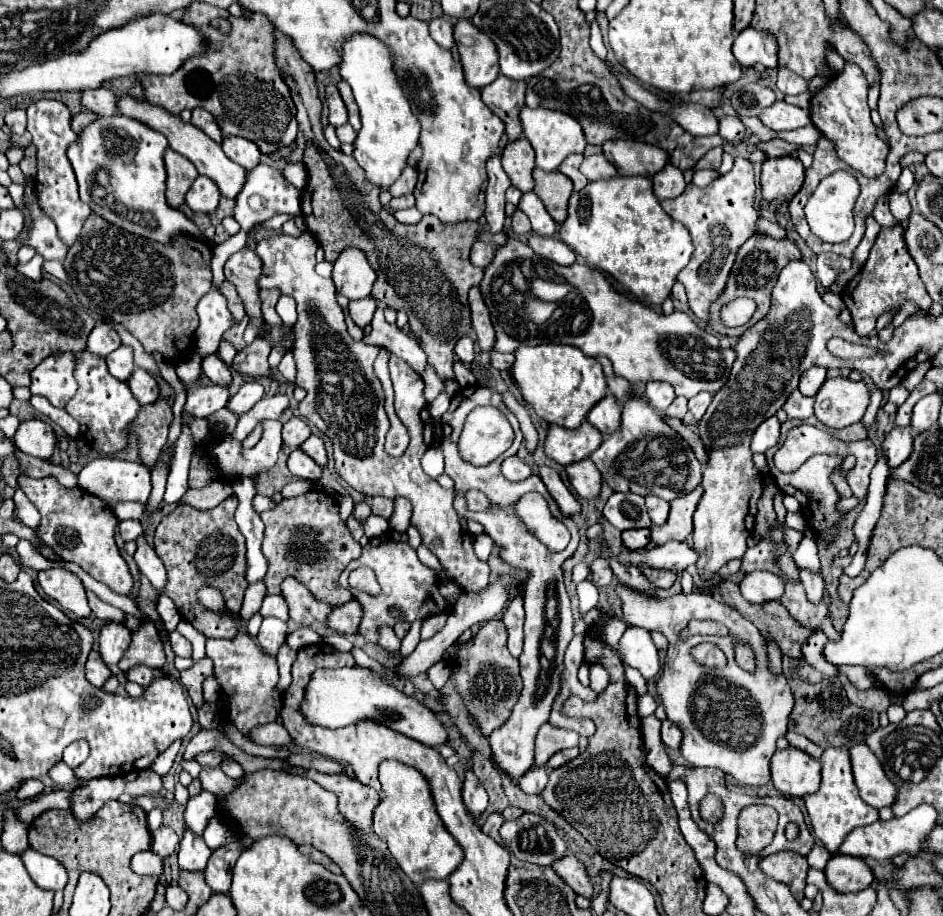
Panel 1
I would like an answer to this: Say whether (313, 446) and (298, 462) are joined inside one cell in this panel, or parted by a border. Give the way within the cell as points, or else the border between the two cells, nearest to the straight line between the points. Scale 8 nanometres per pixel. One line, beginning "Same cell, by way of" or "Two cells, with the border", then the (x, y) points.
Two cells, with the border (301, 447), (301, 450), (303, 450), (305, 454), (308, 454), (313, 460), (315, 460), (317, 464), (319, 464), (319, 466), (322, 467)

